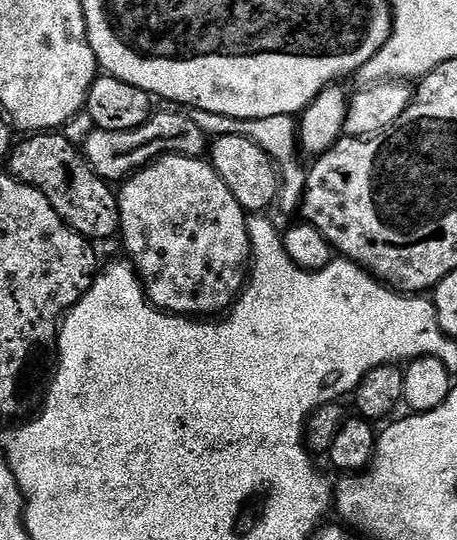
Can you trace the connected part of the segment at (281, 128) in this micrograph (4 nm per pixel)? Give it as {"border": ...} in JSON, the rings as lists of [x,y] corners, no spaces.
{"border":[[[191,109],[189,117],[207,137],[215,138],[220,135],[238,135],[250,139],[253,143],[273,159],[278,168],[279,190],[276,199],[277,209],[286,214],[296,214],[302,206],[303,194],[306,191],[308,172],[305,165],[300,164],[300,143],[298,141],[297,119],[293,115],[261,117],[260,120],[240,120],[236,117],[221,116],[220,113],[204,112]]]}

